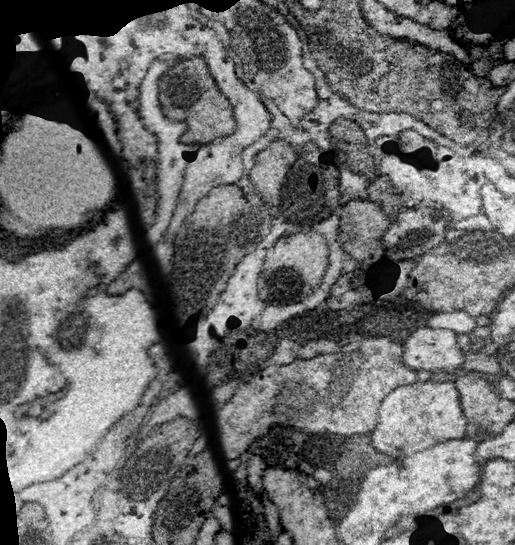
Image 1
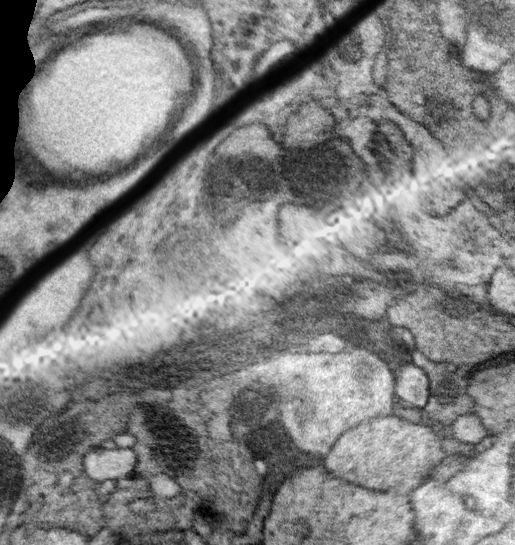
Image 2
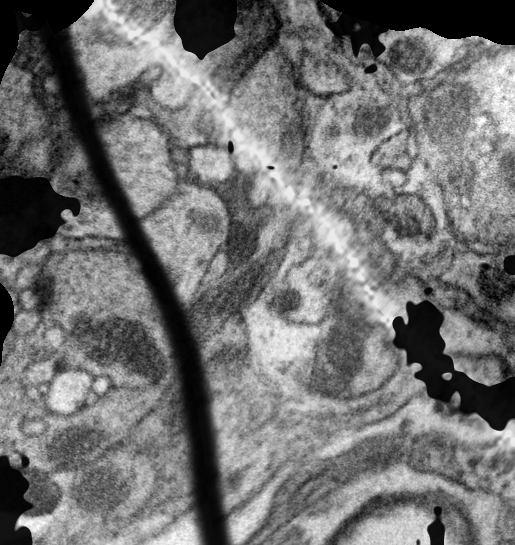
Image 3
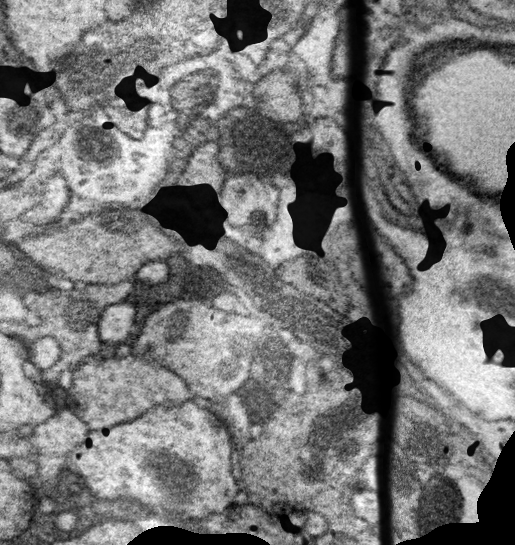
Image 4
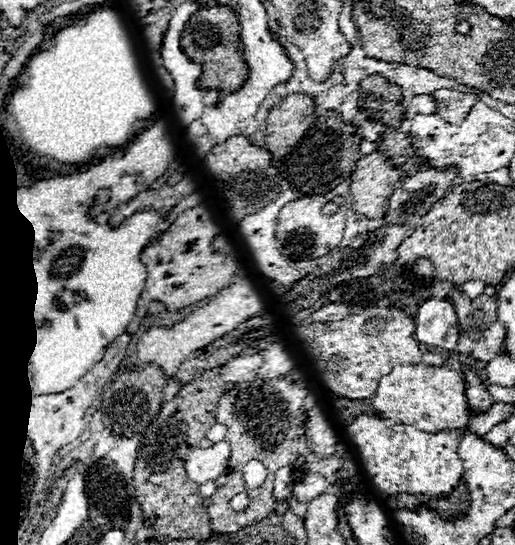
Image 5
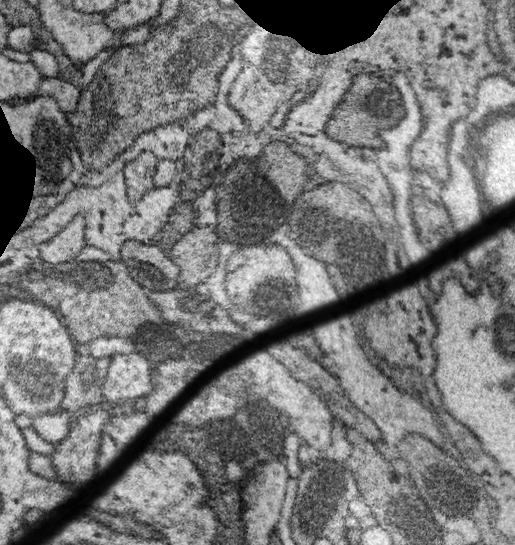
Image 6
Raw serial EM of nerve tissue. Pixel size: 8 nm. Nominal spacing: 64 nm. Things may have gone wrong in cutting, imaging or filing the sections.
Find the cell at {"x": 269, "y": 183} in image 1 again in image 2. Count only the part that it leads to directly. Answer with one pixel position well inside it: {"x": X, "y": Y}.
{"x": 308, "y": 125}

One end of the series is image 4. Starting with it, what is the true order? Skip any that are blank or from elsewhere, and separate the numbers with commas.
4, 3, 2, 5, 6, 1

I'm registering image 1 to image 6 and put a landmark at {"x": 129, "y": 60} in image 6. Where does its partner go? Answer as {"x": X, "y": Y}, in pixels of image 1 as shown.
{"x": 417, "y": 57}

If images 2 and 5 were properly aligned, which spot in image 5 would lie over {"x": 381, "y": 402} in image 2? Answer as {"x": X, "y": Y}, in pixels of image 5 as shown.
{"x": 408, "y": 351}

